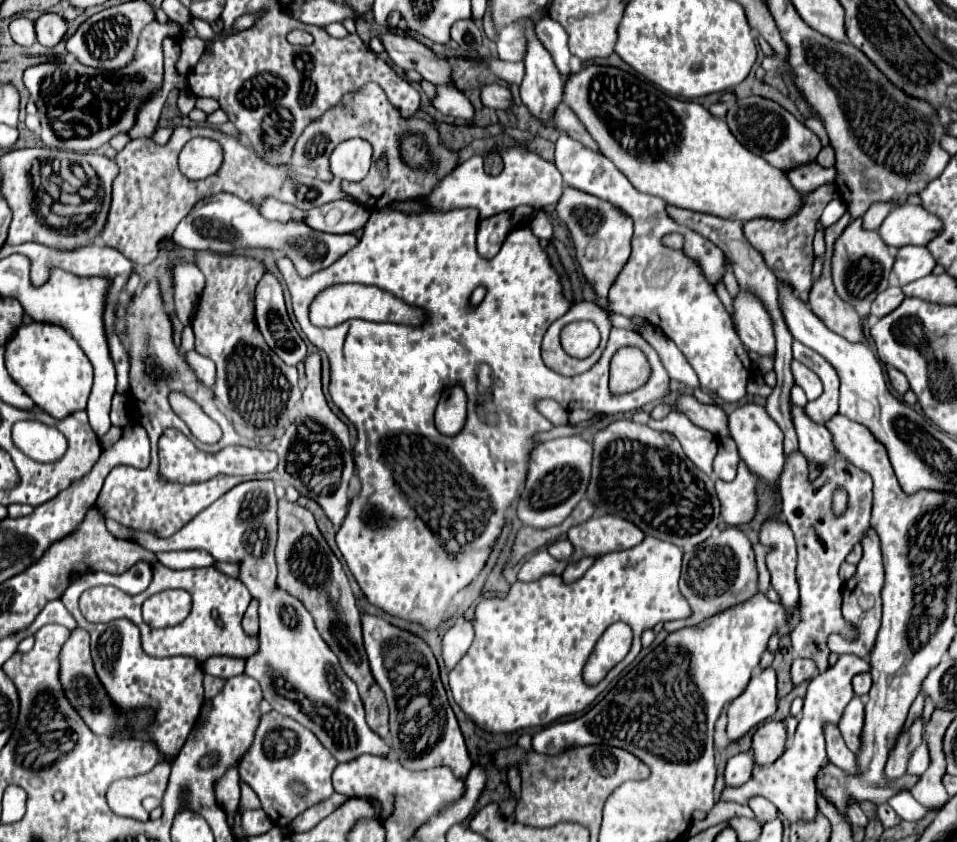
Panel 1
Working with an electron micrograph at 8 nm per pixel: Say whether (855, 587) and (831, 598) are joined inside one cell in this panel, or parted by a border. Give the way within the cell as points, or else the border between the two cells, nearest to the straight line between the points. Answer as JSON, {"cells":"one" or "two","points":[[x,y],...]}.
{"cells":"two","points":[[857,630],[853,629],[853,626],[849,625],[849,623],[847,623],[844,620],[844,617],[842,616],[841,605],[843,583]]}

